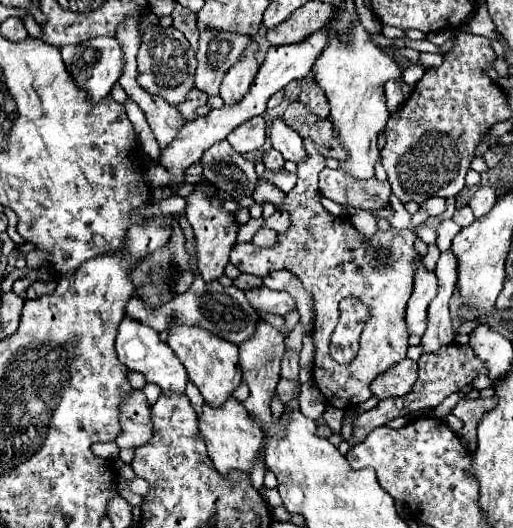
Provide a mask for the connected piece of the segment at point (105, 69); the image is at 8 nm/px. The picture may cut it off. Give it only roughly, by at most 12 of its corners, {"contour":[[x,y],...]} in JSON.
{"contour":[[115,38],[61,48],[77,86],[101,102],[125,64]]}

